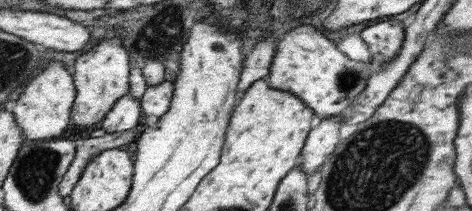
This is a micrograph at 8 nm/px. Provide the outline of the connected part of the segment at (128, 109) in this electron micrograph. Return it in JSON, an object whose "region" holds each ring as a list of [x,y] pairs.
{"region":[[[130,94],[122,97],[102,121],[101,127],[106,133],[122,133],[122,131],[134,129],[142,122],[142,101],[133,99]]]}

